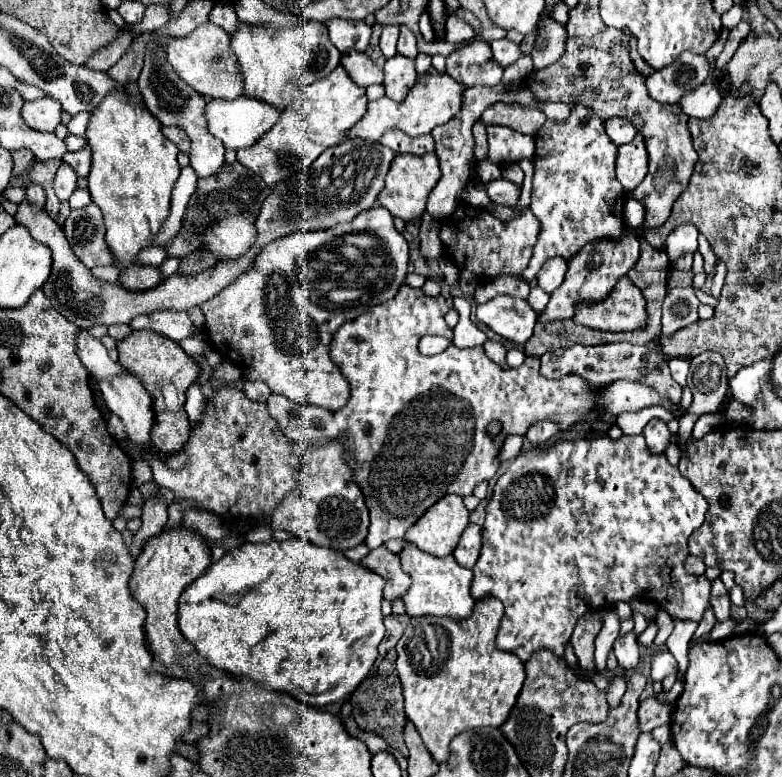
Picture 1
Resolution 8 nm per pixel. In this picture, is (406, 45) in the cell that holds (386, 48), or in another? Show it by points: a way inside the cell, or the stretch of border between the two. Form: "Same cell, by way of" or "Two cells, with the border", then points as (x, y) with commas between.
Two cells, with the border (398, 55), (396, 45), (400, 36), (400, 25)

